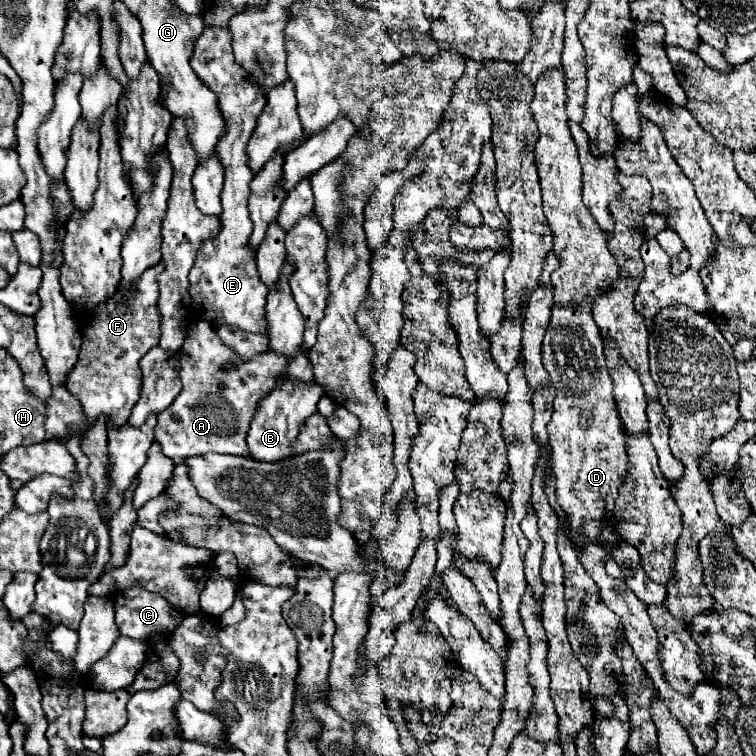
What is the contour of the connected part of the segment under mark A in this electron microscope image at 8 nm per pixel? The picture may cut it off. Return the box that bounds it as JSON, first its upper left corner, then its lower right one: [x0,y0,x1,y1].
[154,320,286,462]

